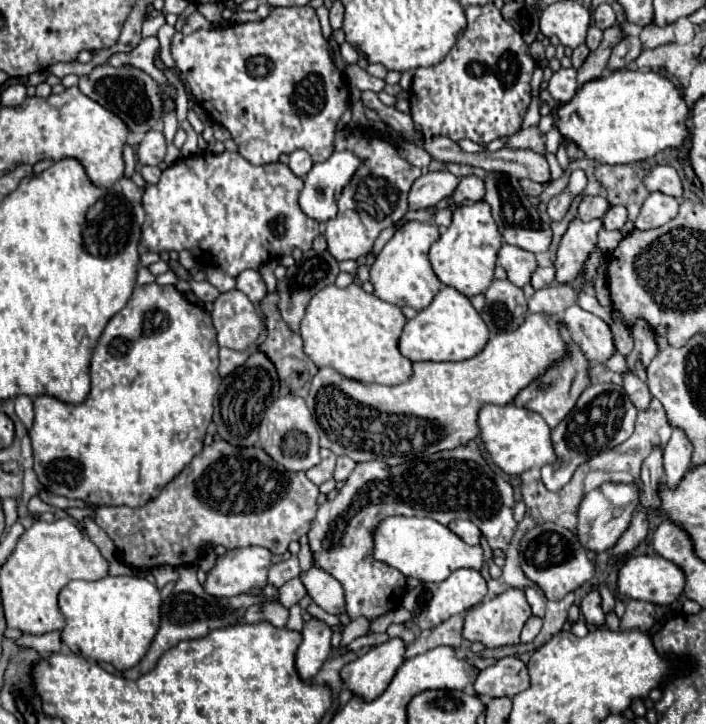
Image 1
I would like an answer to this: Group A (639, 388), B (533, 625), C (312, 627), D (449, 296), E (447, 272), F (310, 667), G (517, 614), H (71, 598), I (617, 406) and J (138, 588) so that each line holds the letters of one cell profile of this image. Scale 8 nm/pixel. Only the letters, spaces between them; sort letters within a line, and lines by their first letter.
A
B
C F
D
E
G
H J
I

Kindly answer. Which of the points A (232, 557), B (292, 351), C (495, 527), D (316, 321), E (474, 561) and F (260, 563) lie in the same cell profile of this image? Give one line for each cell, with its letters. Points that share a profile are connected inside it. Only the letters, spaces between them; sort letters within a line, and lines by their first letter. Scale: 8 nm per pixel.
A F
B
C
D
E

